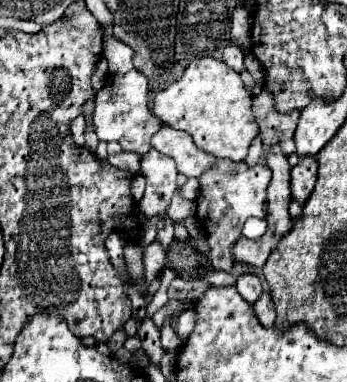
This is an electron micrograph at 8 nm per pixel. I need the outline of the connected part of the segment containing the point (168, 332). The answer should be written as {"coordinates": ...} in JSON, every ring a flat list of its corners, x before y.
{"coordinates":[[165,317,163,328,161,330,161,344,165,350,175,351,181,344,181,341,175,331,170,326,171,317]]}

